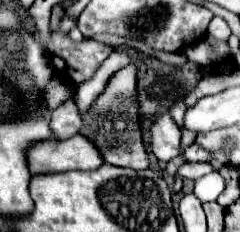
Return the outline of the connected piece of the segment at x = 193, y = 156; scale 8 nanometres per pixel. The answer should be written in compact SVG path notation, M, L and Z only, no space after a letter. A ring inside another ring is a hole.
M192 144L184 152L184 158L186 158L186 162L210 162L212 160L212 156L206 150L202 150L198 144Z

